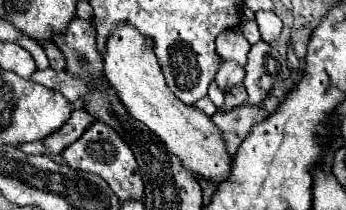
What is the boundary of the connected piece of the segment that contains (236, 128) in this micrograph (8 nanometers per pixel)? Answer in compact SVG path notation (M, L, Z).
M239 105L231 111L217 111L211 119L219 129L223 129L223 137L227 141L227 151L237 153L239 145L251 131L251 127L267 117L267 111L257 105Z

